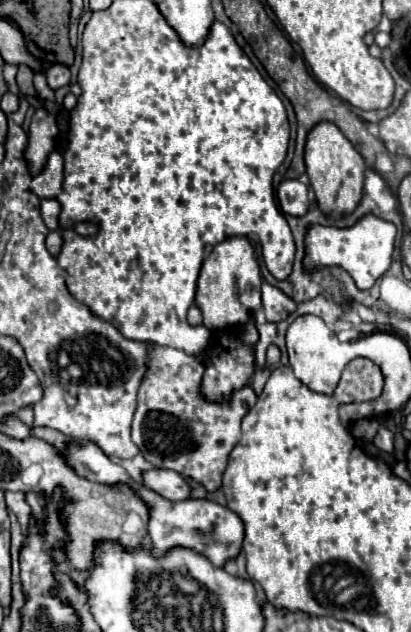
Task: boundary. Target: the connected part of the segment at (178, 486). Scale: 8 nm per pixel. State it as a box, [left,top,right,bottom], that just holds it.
[142,469,190,501]

